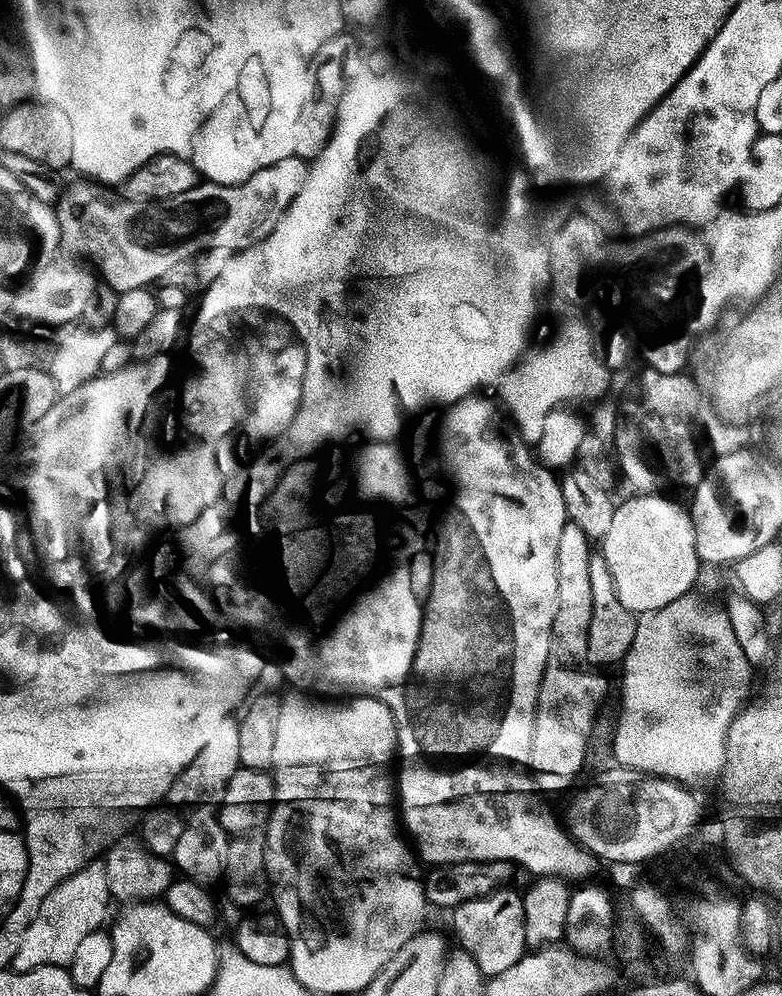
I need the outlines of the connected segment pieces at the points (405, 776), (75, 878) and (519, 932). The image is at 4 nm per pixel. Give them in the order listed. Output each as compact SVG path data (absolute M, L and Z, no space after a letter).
M424 768L398 772L398 816L403 831L412 835L415 851L432 864L428 866L460 864L464 860L507 860L516 866L521 864L536 878L587 881L598 867L596 857L579 847L538 801L528 797L525 778L523 771L508 772L508 768L492 768L492 772L468 768L460 776L436 776L436 772L424 772Z
M93 862L80 867L70 878L57 880L38 906L38 914L26 926L19 946L10 961L11 971L29 972L42 966L68 966L74 958L74 950L81 945L82 938L105 927L110 904L103 863Z
M504 886L470 902L462 902L451 909L452 928L460 939L459 947L469 952L481 976L491 978L510 970L526 955L526 935L523 930L523 895L518 891L511 892L511 887Z

